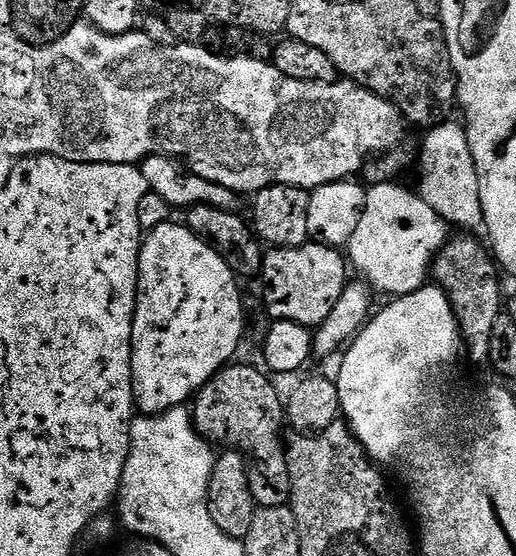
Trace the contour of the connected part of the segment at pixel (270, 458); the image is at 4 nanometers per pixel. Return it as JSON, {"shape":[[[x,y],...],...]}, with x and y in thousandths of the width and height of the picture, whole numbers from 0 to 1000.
{"shape":[[[457,653],[430,660],[421,676],[401,685],[401,692],[382,705],[370,725],[374,764],[407,799],[430,797],[430,806],[463,811],[475,820],[481,827],[486,887],[498,912],[550,912],[568,896],[568,867],[552,820],[554,791],[548,782],[545,790],[545,773],[556,768],[548,710],[537,705],[535,692],[527,689],[531,683],[504,658],[481,660],[475,653]]]}

